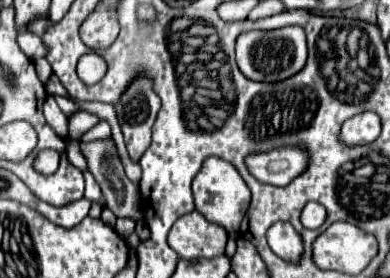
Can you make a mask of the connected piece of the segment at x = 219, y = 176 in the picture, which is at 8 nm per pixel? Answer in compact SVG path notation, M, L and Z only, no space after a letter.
M207 158L199 170L199 174L193 180L193 196L195 196L195 208L209 220L219 226L223 226L231 236L239 230L239 224L245 216L245 210L249 206L251 194L239 172L223 158Z

